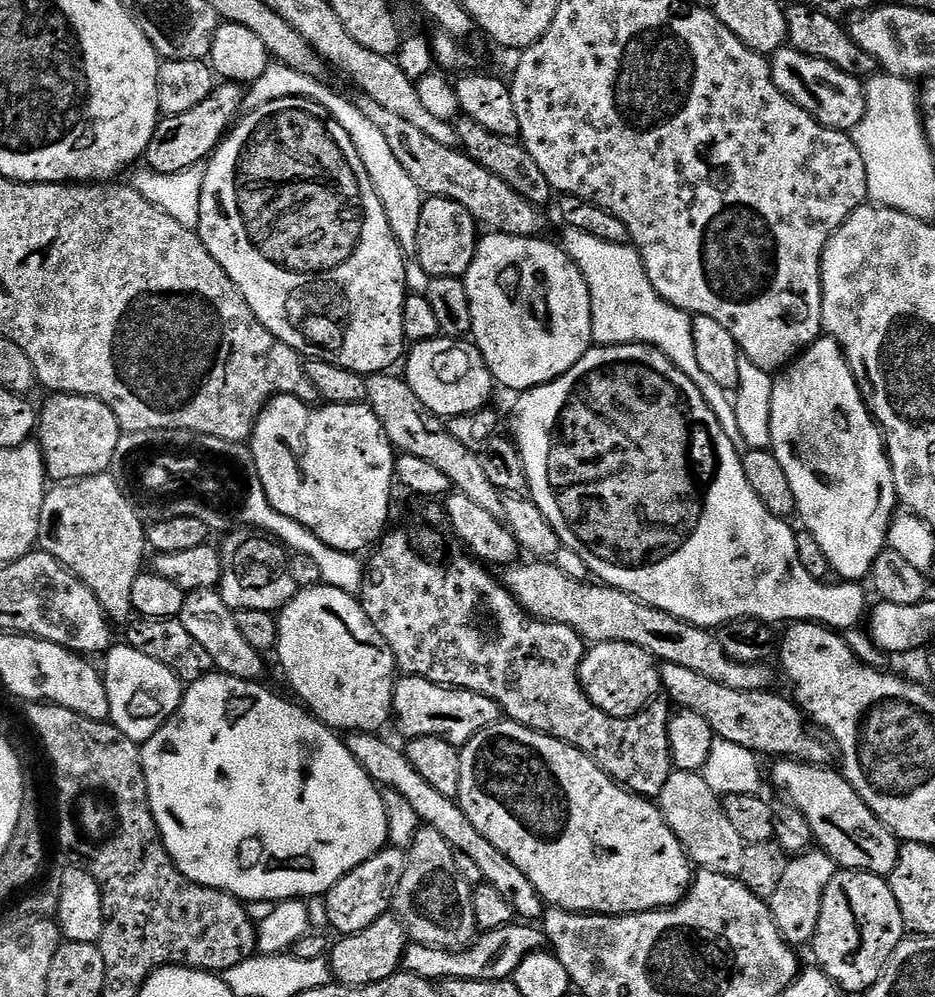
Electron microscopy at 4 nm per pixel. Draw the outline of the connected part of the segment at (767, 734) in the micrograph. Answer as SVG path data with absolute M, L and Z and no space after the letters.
M663 663L660 669L661 685L665 693L668 692L675 701L674 704L702 714L710 722L717 737L725 739L726 742L738 742L738 746L746 746L746 750L757 754L765 752L772 756L771 758L795 758L801 762L819 765L827 761L824 759L828 756L829 745L808 737L809 725L802 719L797 705L789 697L788 701L786 697L772 692L773 690L730 690L730 686L714 682L697 671L674 663Z

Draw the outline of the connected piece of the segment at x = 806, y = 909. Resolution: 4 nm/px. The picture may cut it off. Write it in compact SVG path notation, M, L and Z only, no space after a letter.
M809 850L793 855L786 866L786 874L782 874L782 882L778 890L774 890L770 907L772 917L782 934L782 938L793 946L807 945L816 933L820 899L830 886L830 878L834 878L838 865L823 850Z

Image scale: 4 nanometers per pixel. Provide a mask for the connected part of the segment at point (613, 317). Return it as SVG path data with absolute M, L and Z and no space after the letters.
M565 227L563 231L562 247L580 267L590 290L593 341L600 346L649 344L666 354L666 358L670 358L670 362L674 362L674 366L678 366L678 370L682 370L682 374L686 374L686 378L698 386L702 398L706 398L710 410L714 410L726 436L734 443L734 448L741 456L747 453L750 449L738 430L736 408L729 389L716 385L702 370L702 366L698 366L698 357L694 355L692 316L664 301L653 277L644 267L640 253L628 244L602 242L602 238L594 238L594 234L586 234L577 228Z

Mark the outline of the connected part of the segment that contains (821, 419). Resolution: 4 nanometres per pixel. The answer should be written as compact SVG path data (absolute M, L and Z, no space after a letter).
M821 338L808 345L791 365L779 373L772 381L772 401L770 402L770 434L772 435L771 451L782 462L782 470L786 470L786 478L790 478L790 490L794 490L796 499L796 511L798 520L801 520L803 527L817 539L825 557L828 559L831 571L837 572L839 579L844 582L860 582L871 573L878 554L884 551L888 538L888 527L892 517L898 508L898 497L896 494L896 483L892 473L892 463L888 461L888 450L884 443L884 434L876 417L872 414L869 401L860 393L856 385L857 373L852 371L848 360L844 357L844 351L840 344L831 338Z

